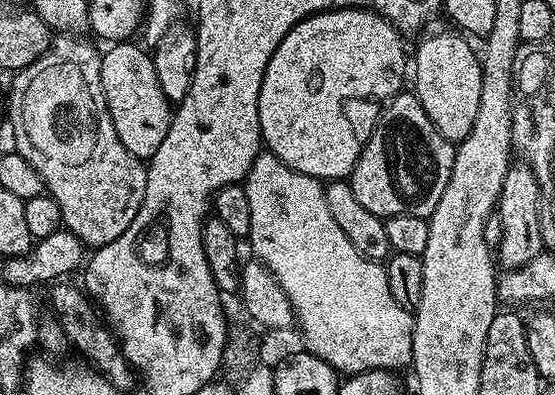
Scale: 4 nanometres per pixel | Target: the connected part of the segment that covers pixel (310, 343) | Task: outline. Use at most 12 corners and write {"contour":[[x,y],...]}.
{"contour":[[259,152],[248,243],[305,351],[352,374],[410,360],[385,267],[323,181]]}

